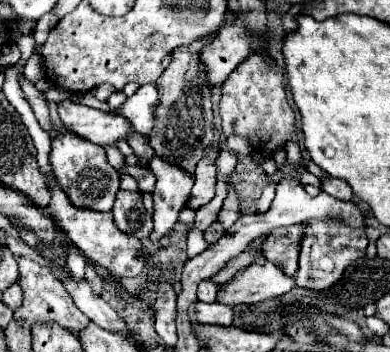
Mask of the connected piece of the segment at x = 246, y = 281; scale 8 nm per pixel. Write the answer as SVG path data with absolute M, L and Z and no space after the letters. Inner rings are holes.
M264 262L262 266L252 264L246 270L236 272L236 276L222 284L216 302L226 306L236 304L256 304L268 298L282 296L294 288L294 278L284 276L280 268L276 268L272 262Z

